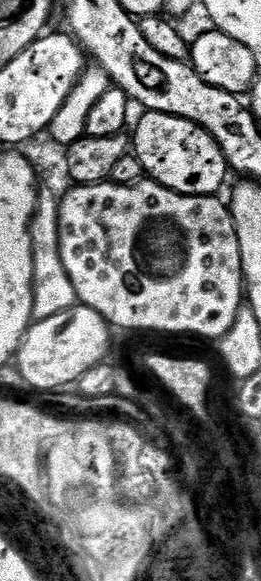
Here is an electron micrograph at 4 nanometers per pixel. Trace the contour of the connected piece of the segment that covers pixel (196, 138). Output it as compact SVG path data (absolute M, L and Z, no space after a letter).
M143 111L141 115L138 125L137 120L133 125L134 132L132 128L132 154L140 162L143 173L173 192L189 196L218 196L226 184L226 176L228 177L228 165L218 143L200 125L192 123L191 120L163 112Z

